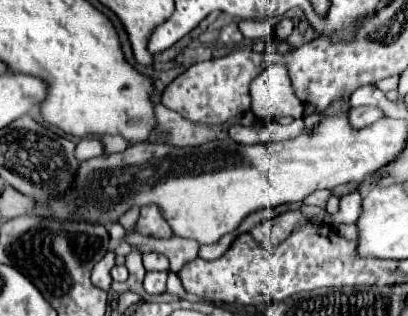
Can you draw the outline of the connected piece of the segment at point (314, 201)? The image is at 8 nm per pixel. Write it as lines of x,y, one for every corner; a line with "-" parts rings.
315,191
315,193
311,193
303,203
305,203
305,205
315,205
315,207
325,209
329,197
331,197
331,191

